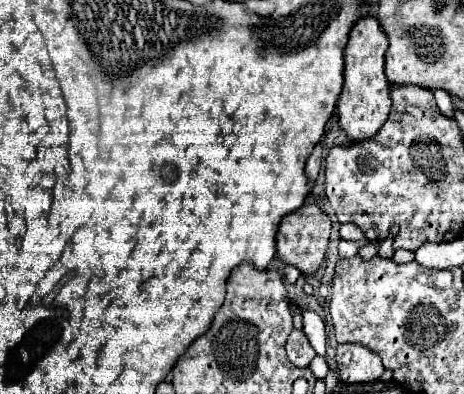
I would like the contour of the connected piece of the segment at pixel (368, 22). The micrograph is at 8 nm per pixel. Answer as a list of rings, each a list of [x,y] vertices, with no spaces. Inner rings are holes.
[[[364,16],[352,26],[348,44],[344,48],[344,88],[338,98],[338,122],[352,142],[370,138],[374,130],[380,130],[392,108],[390,82],[386,80],[384,74],[386,50],[388,50],[386,32],[382,30],[380,22],[374,16]]]

